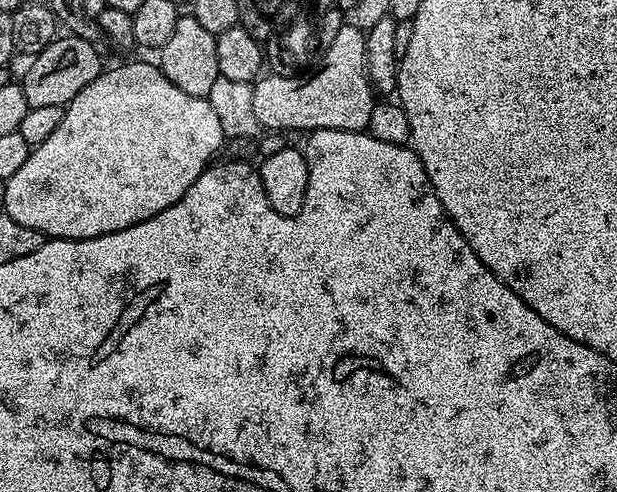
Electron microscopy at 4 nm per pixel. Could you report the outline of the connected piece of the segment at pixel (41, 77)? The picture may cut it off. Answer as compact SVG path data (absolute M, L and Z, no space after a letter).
M59 35L44 51L33 58L34 61L26 69L26 74L20 78L24 95L28 98L30 107L63 107L69 105L92 79L96 79L104 71L102 57L98 54L99 46L92 42L71 35Z

